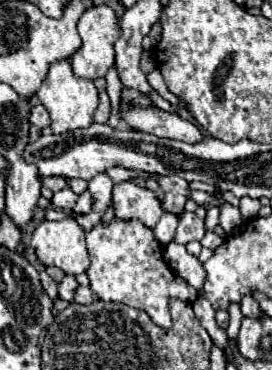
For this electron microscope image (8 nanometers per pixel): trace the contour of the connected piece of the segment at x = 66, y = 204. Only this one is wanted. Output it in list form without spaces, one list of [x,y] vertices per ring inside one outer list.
[[[61,189],[61,191],[53,193],[53,199],[51,199],[53,207],[59,207],[63,211],[71,211],[75,201],[77,201],[77,195],[71,189]]]

